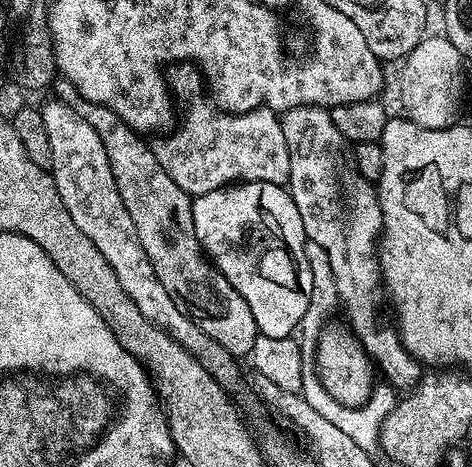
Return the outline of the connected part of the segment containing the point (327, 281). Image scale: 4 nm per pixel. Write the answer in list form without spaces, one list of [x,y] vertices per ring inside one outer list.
[[[308,240],[305,246],[305,258],[309,258],[309,270],[313,270],[313,294],[309,302],[309,310],[305,310],[303,321],[299,323],[297,329],[297,341],[304,359],[301,394],[305,398],[305,402],[309,402],[309,406],[313,406],[313,410],[318,410],[326,420],[333,422],[333,426],[337,426],[343,433],[349,434],[349,438],[353,438],[353,442],[357,442],[357,446],[368,450],[374,449],[379,442],[379,431],[383,425],[383,419],[390,414],[397,403],[396,389],[386,382],[376,383],[371,389],[371,396],[359,408],[350,408],[337,402],[337,398],[333,398],[333,394],[329,394],[329,390],[325,390],[319,373],[315,371],[315,341],[318,340],[320,332],[328,323],[327,315],[333,310],[336,311],[337,286],[333,282],[333,274],[329,270],[329,258],[326,256],[325,250],[321,250],[321,246],[317,246],[317,242]]]

